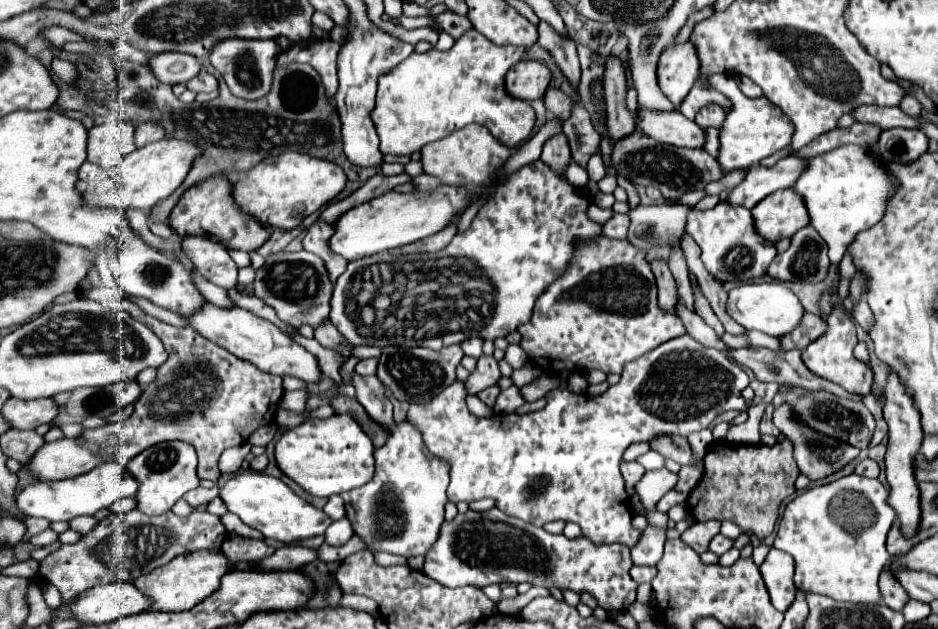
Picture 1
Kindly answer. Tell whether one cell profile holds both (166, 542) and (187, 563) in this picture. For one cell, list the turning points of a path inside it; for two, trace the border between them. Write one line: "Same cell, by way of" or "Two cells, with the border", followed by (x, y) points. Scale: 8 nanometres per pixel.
Two cells, with the border (133, 582), (136, 578), (149, 574), (152, 570), (171, 562), (171, 559), (177, 558), (179, 555), (202, 550), (221, 551)

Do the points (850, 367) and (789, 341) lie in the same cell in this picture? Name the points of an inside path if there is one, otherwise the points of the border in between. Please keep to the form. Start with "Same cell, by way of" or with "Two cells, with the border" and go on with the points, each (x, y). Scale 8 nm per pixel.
Two cells, with the border (801, 351), (804, 351), (812, 342), (814, 342), (814, 340), (817, 340), (818, 338), (820, 338), (820, 336), (823, 336), (827, 332), (827, 319)

